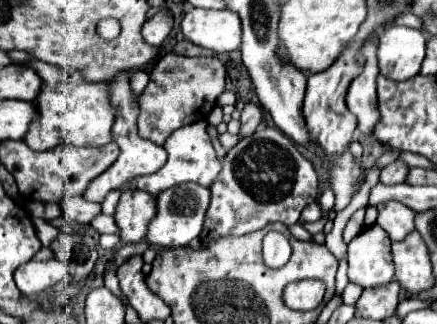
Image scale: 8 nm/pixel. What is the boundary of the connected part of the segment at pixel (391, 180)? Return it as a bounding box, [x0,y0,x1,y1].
[380,160,410,184]

